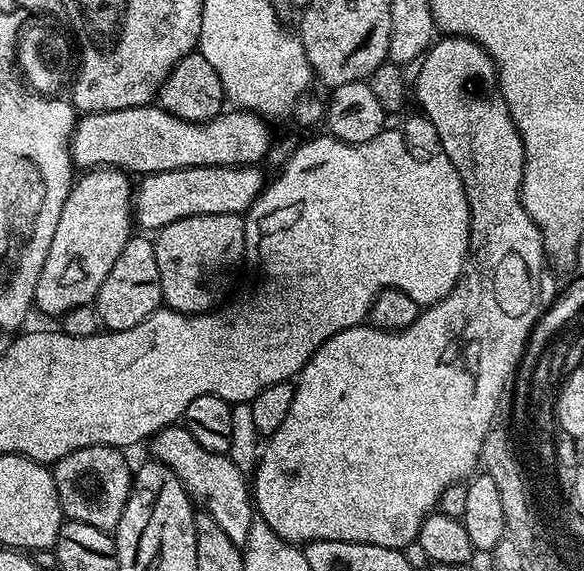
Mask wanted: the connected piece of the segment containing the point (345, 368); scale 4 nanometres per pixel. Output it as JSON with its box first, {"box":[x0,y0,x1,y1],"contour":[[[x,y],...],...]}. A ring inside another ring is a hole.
{"box":[253,36,545,550],"contour":[[[443,36],[431,43],[417,67],[419,71],[415,78],[413,74],[414,101],[415,98],[419,101],[424,116],[431,121],[431,126],[439,137],[438,149],[453,164],[453,168],[457,168],[457,176],[461,176],[461,184],[469,200],[471,239],[467,249],[467,262],[463,265],[463,275],[459,277],[453,292],[449,292],[449,296],[441,301],[420,309],[417,320],[413,320],[409,328],[379,330],[370,324],[360,324],[342,330],[337,332],[337,336],[329,336],[329,340],[325,340],[321,348],[313,352],[313,356],[299,371],[294,383],[293,408],[289,408],[285,424],[281,424],[281,428],[277,428],[277,432],[266,439],[253,474],[253,505],[258,517],[287,542],[306,544],[317,540],[345,540],[357,544],[377,544],[394,550],[403,550],[410,542],[412,545],[419,537],[421,524],[438,507],[439,497],[445,492],[445,488],[455,482],[470,479],[476,473],[486,434],[497,422],[495,413],[499,410],[503,389],[516,377],[519,363],[523,361],[523,352],[527,349],[527,340],[531,337],[531,329],[535,327],[541,313],[539,289],[545,273],[545,239],[539,225],[527,215],[523,201],[519,198],[523,184],[525,148],[519,130],[509,116],[505,100],[499,97],[499,76],[495,73],[495,62],[487,55],[487,50],[473,39]]]}

